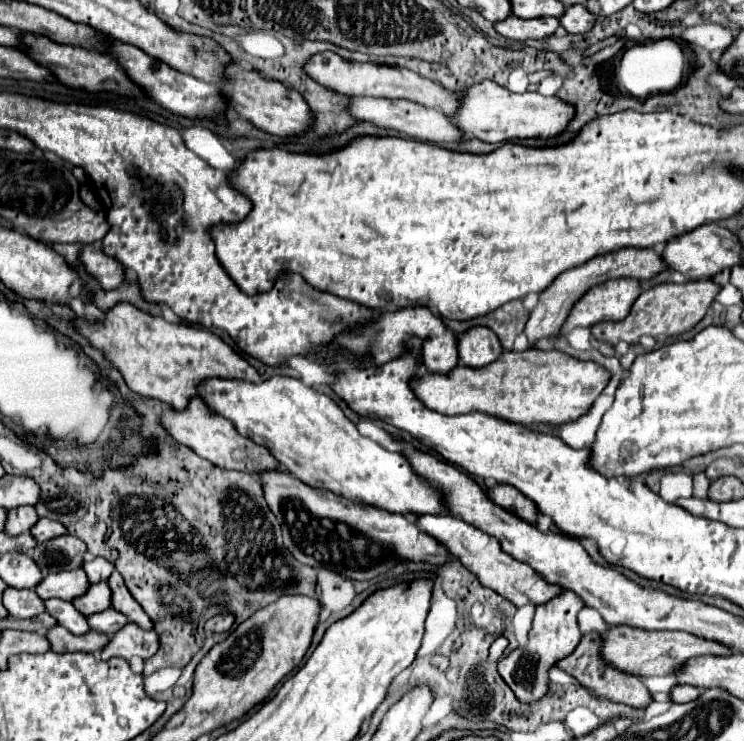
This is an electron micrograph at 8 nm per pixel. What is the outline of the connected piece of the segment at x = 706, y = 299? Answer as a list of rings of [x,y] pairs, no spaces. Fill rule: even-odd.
[[[692,280],[688,284],[658,284],[652,290],[646,290],[638,296],[638,300],[634,302],[630,314],[620,320],[620,322],[598,322],[594,324],[592,336],[600,342],[606,342],[610,346],[616,346],[618,342],[626,342],[630,346],[638,344],[640,336],[648,334],[648,336],[680,336],[682,332],[690,330],[692,326],[696,326],[706,310],[710,308],[714,296],[720,292],[720,286],[714,284],[712,280]]]

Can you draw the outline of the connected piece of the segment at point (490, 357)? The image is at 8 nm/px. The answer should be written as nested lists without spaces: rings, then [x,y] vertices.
[[[476,326],[470,328],[464,338],[458,338],[458,354],[462,366],[482,368],[500,358],[502,344],[490,328]]]

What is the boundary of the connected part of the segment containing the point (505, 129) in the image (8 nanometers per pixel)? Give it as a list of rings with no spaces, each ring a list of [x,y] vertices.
[[[484,80],[480,84],[470,86],[462,96],[462,106],[456,112],[456,126],[468,134],[468,138],[480,138],[484,142],[502,144],[512,140],[550,140],[560,136],[570,120],[574,118],[576,110],[572,104],[552,96],[546,98],[536,92],[514,94],[492,80]]]

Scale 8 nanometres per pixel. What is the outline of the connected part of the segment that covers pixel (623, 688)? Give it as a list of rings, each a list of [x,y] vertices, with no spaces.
[[[598,632],[586,634],[582,638],[580,646],[572,652],[572,656],[568,656],[568,658],[558,662],[558,668],[570,672],[582,686],[586,686],[588,690],[596,692],[602,698],[626,704],[630,708],[646,708],[652,702],[652,694],[640,682],[640,678],[628,678],[628,674],[616,674],[616,670],[608,670],[608,666],[604,666],[604,662],[600,662],[600,656],[596,654],[596,646],[600,646],[600,634]]]

